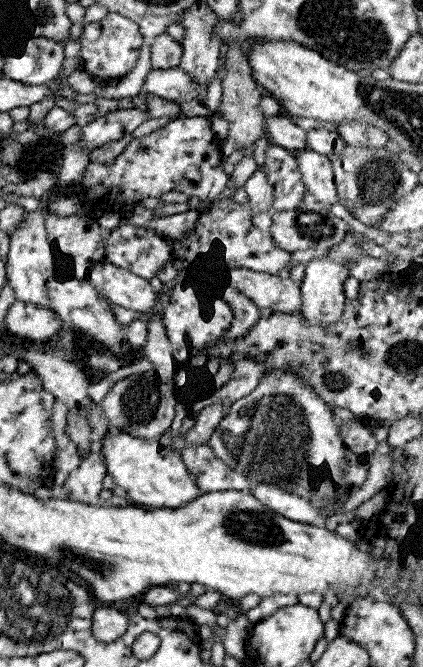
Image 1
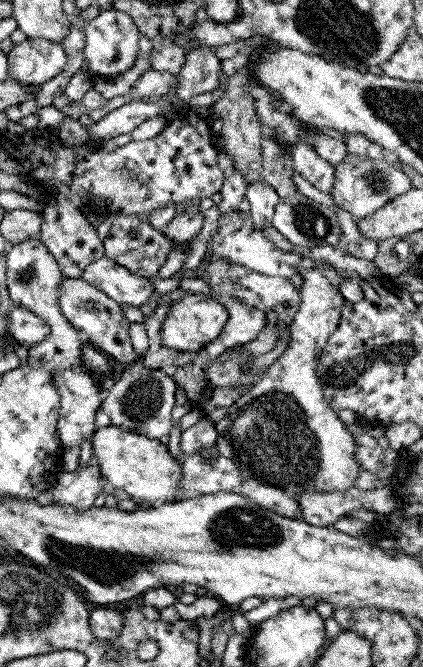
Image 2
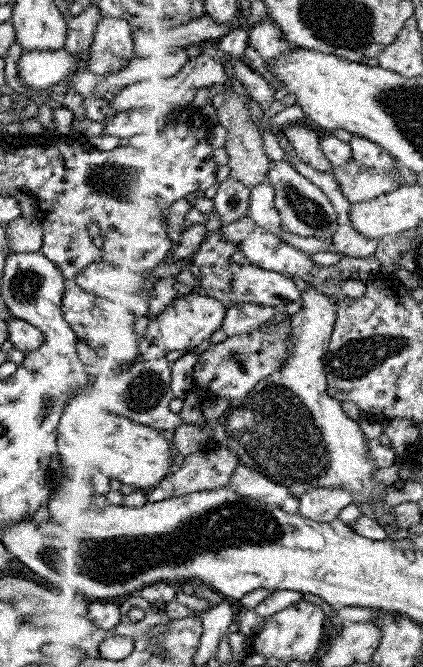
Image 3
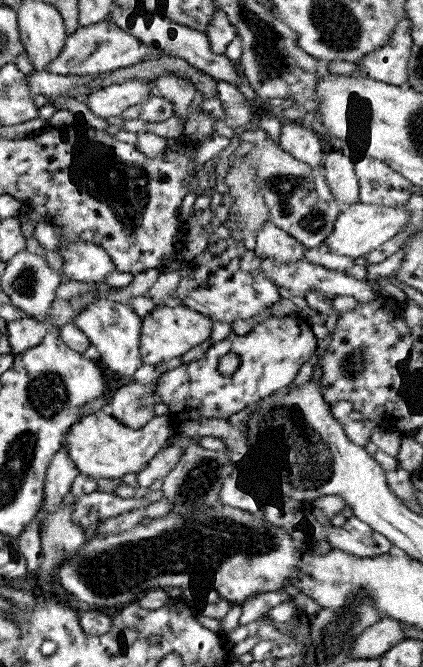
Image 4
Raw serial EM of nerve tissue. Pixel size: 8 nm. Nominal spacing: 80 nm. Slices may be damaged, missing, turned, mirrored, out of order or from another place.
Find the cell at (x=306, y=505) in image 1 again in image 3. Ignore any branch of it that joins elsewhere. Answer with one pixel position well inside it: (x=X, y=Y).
(x=247, y=482)

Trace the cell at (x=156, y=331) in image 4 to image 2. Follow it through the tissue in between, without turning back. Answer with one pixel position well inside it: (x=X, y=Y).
(x=195, y=320)

